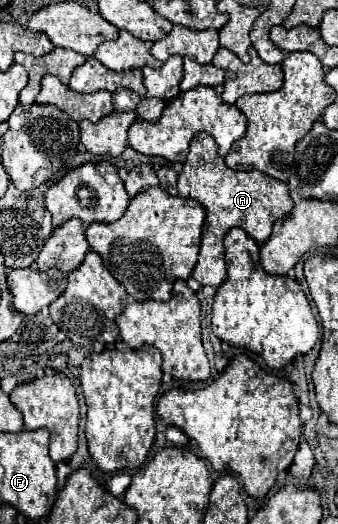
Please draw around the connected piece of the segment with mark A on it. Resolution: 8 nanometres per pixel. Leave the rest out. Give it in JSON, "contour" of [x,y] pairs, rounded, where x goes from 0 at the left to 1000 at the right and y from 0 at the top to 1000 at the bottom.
{"contour":[[[601,250],[565,265],[559,296],[553,307],[541,311],[541,326],[530,330],[524,357],[536,376],[589,384],[612,406],[601,452],[595,452],[589,498],[565,521],[565,529],[583,532],[595,544],[648,548],[666,536],[672,517],[666,517],[666,487],[660,487],[660,452],[683,433],[713,433],[760,464],[778,464],[802,448],[808,426],[867,399],[849,349],[820,345],[760,323],[749,326],[678,323],[660,300],[648,296],[636,265]]]}

